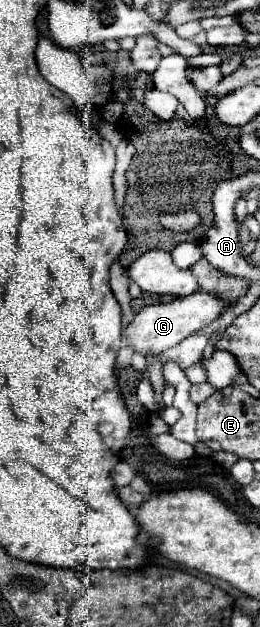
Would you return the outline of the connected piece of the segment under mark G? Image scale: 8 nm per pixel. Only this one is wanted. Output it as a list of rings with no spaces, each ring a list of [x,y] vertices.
[[[191,293],[187,297],[177,297],[169,303],[157,303],[157,305],[149,305],[143,307],[133,323],[127,327],[127,343],[135,347],[137,353],[145,355],[149,351],[161,355],[163,351],[175,347],[177,343],[181,343],[185,337],[195,335],[199,329],[207,327],[209,323],[213,323],[217,317],[221,317],[233,303],[227,303],[223,299],[219,299],[217,295],[209,295],[209,293]]]

